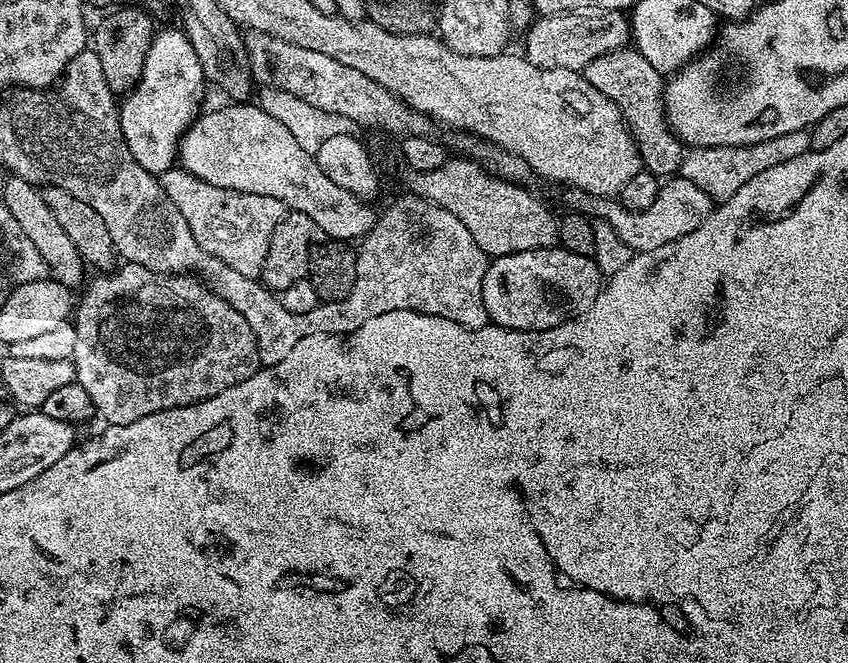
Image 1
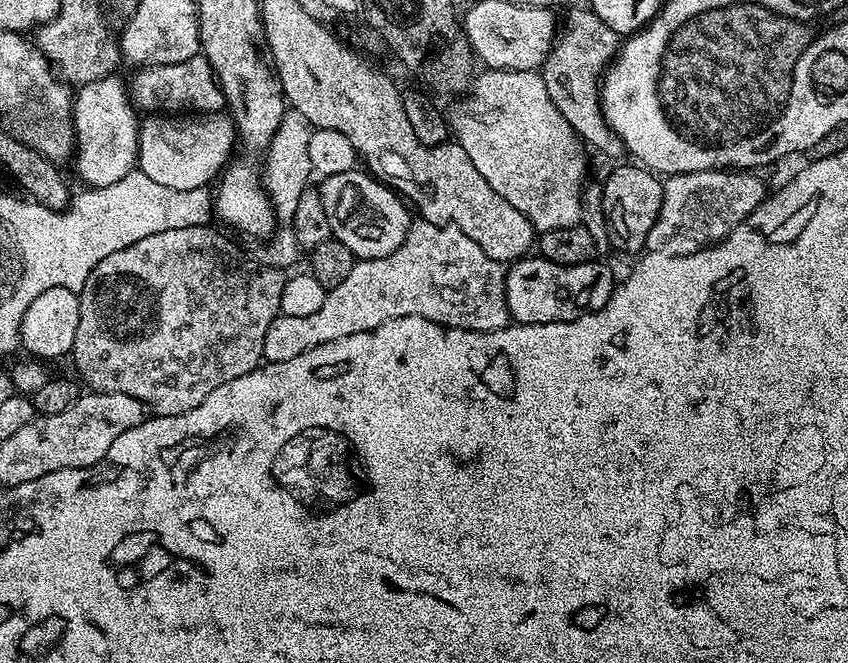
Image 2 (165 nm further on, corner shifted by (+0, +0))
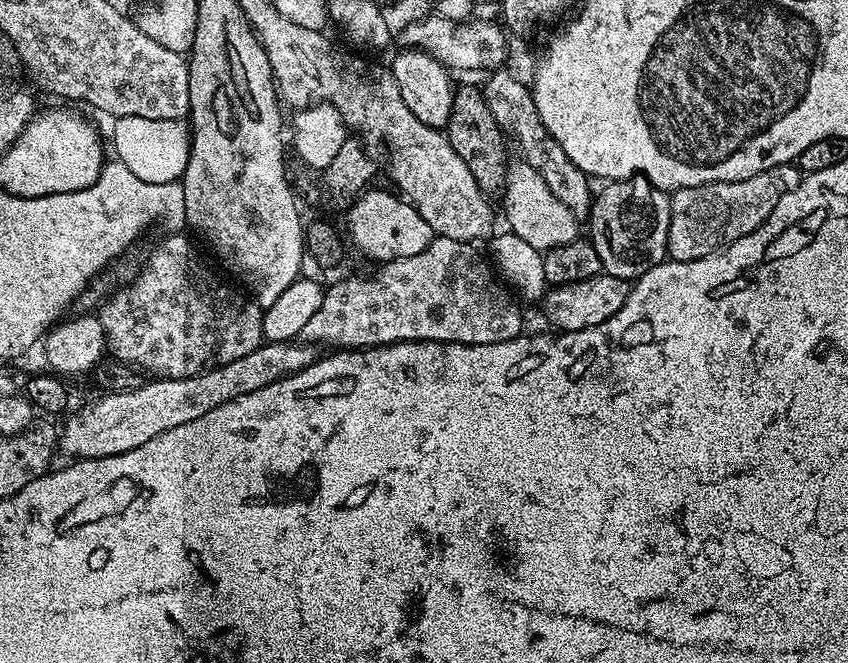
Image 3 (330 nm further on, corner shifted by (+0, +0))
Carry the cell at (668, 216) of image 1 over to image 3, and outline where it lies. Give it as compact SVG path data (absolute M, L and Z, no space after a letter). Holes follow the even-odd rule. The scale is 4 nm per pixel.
M790 163L779 164L776 168L754 174L754 178L738 182L714 182L679 188L671 193L668 256L673 260L697 260L709 256L725 243L724 231L727 228L729 241L758 230L758 226L770 218L774 206L778 206L778 198L782 198L782 194L790 194L790 190L800 185L801 179L800 169L795 163Z

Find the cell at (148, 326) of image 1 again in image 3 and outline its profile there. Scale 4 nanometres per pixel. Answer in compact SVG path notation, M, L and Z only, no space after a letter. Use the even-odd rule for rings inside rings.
M168 234L164 242L157 246L152 252L152 257L144 264L144 269L140 272L140 277L133 282L129 288L124 288L121 292L116 292L108 301L103 301L102 307L99 309L98 315L102 322L102 330L107 347L110 349L111 355L117 360L121 360L124 364L129 364L140 372L147 374L152 378L163 378L165 380L173 380L174 378L190 378L197 376L203 372L209 372L212 368L221 368L230 362L234 362L238 358L246 358L246 354L250 354L254 349L259 348L264 340L264 323L260 320L259 312L256 312L247 300L241 300L236 293L229 292L228 288L220 284L207 268L200 264L200 260L196 259L195 252L192 252L192 241L184 234Z

